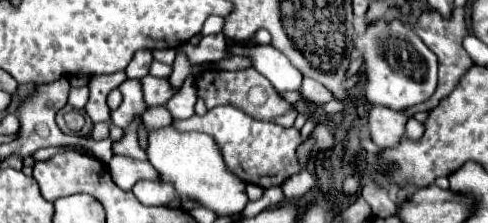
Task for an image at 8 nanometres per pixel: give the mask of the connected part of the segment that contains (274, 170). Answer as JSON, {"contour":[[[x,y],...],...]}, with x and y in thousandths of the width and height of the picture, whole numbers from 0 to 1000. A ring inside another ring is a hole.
{"contour":[[[443,475],[422,520],[398,520],[373,547],[357,538],[357,565],[365,565],[365,583],[402,583],[430,601],[455,664],[459,726],[467,726],[471,762],[508,825],[525,825],[537,843],[574,834],[582,825],[582,807],[619,762],[607,691],[611,655],[623,646],[615,592],[607,574],[582,574],[561,547],[525,538],[488,475]]]}

